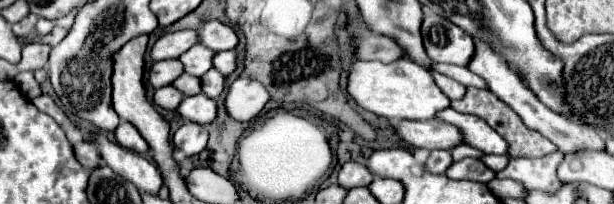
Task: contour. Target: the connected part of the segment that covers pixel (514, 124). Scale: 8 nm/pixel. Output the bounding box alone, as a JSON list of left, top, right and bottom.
[452,87,556,157]

